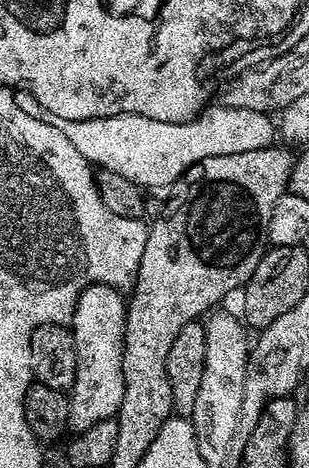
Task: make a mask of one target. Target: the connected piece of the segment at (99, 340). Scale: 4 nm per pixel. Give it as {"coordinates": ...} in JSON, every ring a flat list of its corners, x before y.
{"coordinates":[[90,285,86,287,78,299,76,310,70,322,78,367,76,381,70,390,70,425,79,431,94,427,94,423,111,421,120,411,124,394,124,372,122,371,122,351,124,350,124,315,126,297,119,288,106,285]]}

